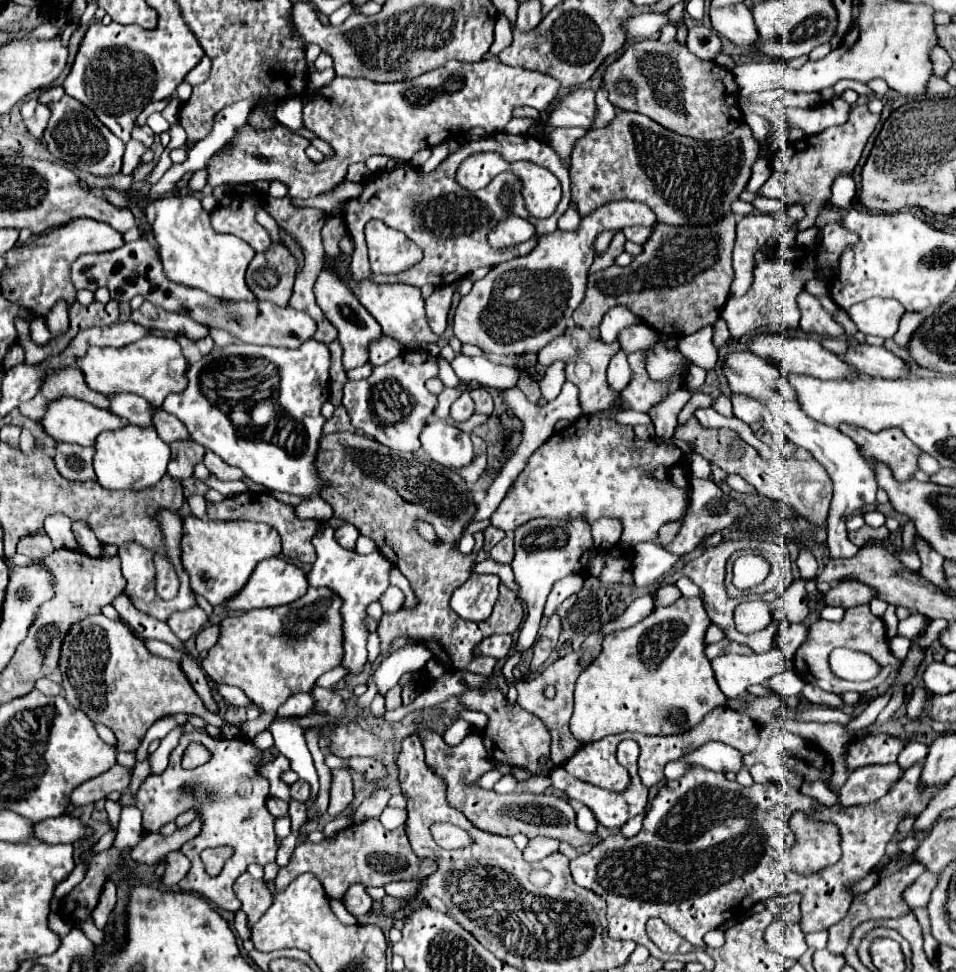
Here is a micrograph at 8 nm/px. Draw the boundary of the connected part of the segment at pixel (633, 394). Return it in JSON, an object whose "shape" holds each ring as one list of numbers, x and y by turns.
{"shape":[[638,350,638,352,628,354,628,362,630,362,630,368,634,372,634,378,620,392,620,396,630,410,648,412,654,404,662,402,682,382,682,378,676,378,676,376,672,376,664,382,650,380,650,376,646,372,646,350]]}

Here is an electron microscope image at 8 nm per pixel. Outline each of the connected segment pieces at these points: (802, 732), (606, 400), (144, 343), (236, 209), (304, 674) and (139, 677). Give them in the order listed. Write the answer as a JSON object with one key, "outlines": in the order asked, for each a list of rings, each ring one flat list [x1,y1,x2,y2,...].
{"outlines":[[[786,718,784,722,778,722,776,726,788,730,792,734,798,734,816,746,822,746,824,752,830,754,830,760,834,764,834,788,832,790,838,790,846,782,848,772,844,768,844,754,846,754,846,744,850,742,852,734,842,724,836,724,836,722,828,722,828,724,796,722,796,720]],[[570,326,564,336,560,336,558,340,554,340,552,344,548,344,546,348,542,348,538,352,538,362,548,366,548,362,562,360,566,364,566,368,564,368,566,370,566,380,580,388,580,404,582,404,584,412,594,414,602,408,610,408,612,402,616,400,616,392,612,392,608,388,608,382,606,382,606,368,608,368,608,362,612,360,612,356,620,350,622,350,622,346,617,342,602,344,602,341,594,340,590,336,590,332]],[[148,334,134,344,102,350,102,348,90,348,90,352,78,362,82,368,86,382,96,392,110,396,120,392,132,392,138,396,146,396,146,400,152,400,152,404,162,406,168,394,182,392,188,384,186,380,186,358,180,350,180,344,172,336,158,336]],[[232,192,232,204,220,206,212,214,212,228,218,234,234,234,248,242,256,252,270,246,270,234,254,220,254,202]],[[308,588,306,596,302,596,294,604,248,610,240,616,228,616,220,622,218,642,208,650,208,656,202,660,202,668,214,682,242,688,246,696,262,710,256,720,247,721,241,728,242,734,248,740,267,729,275,719,278,708,292,694,306,690,310,692,314,682,324,672,338,666,338,660,342,660,342,618,338,616,340,606,342,600,338,600,338,596,334,596,328,588]],[[92,614,86,616,84,620,76,622,70,626,68,634,62,640,60,648,60,674,62,674,62,688,66,692,68,704,82,708,94,722,102,722,108,726,118,740,118,752,134,752,140,746,140,740,144,738,146,730,160,718,178,714,178,712,188,712,202,716,206,722,214,726,226,726,228,722,222,720,220,716,212,714,202,698,196,694,188,678,184,676,180,664,176,660,166,660,152,656,144,642,124,624,122,620,110,620,102,614]]]}

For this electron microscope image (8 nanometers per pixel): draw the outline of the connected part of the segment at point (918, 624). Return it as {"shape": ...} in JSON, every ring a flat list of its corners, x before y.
{"shape":[[914,612,908,618,904,618,904,620,898,622,898,634,900,636,906,636,906,638,914,638,920,632,924,632,928,628,928,624,930,624,930,618,928,616]]}

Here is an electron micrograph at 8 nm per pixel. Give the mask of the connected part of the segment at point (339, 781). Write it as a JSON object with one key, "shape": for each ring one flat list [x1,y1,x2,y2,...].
{"shape":[[332,770,332,774,334,774,334,780,332,780,332,788,330,788,328,814,338,816,338,814,342,814,344,808,348,808,348,804,354,798,354,794,352,794,352,774,348,770]]}

